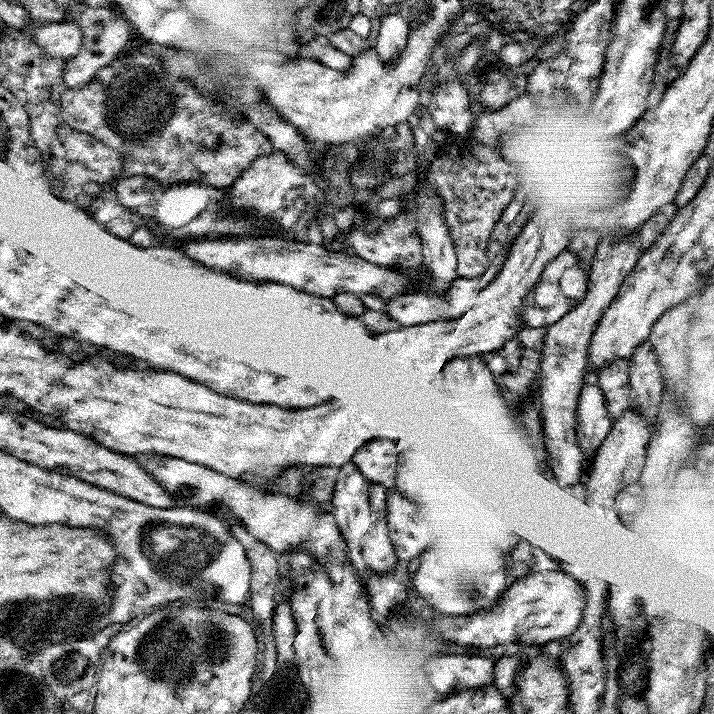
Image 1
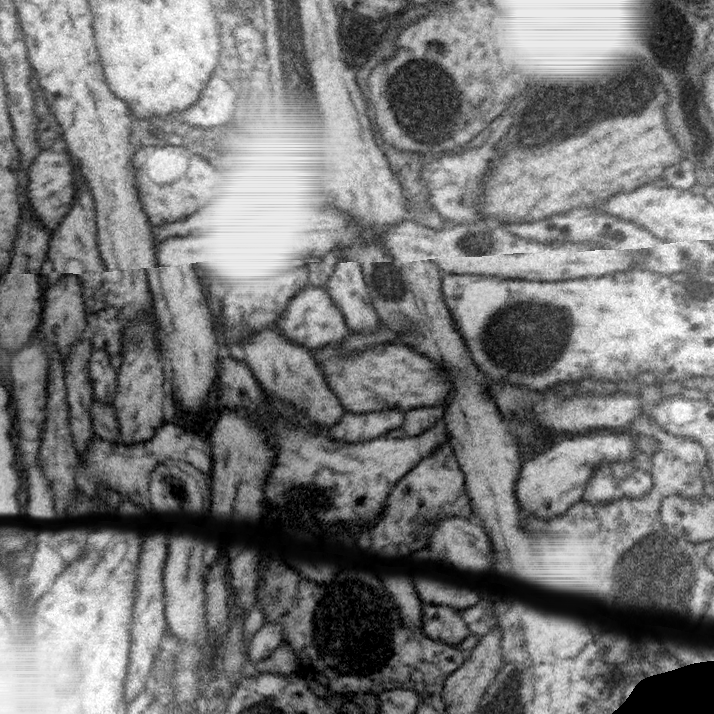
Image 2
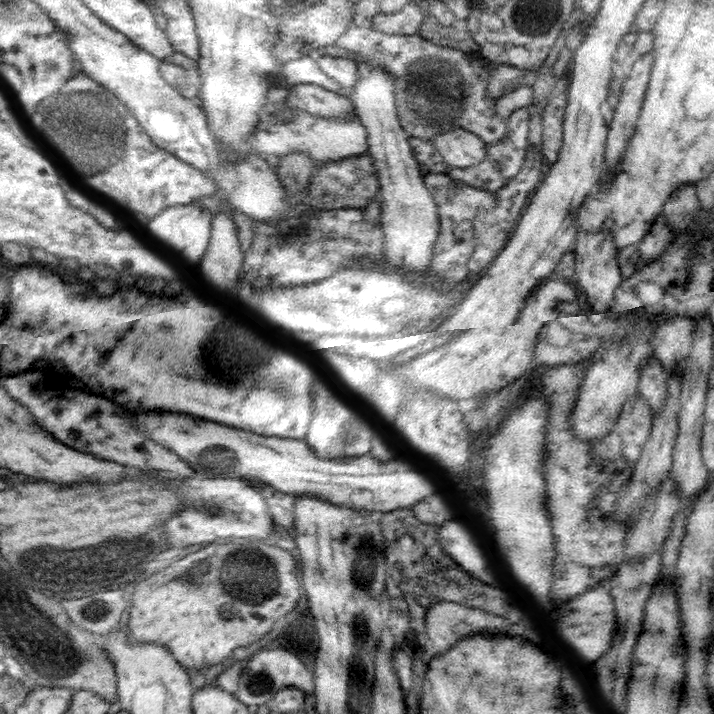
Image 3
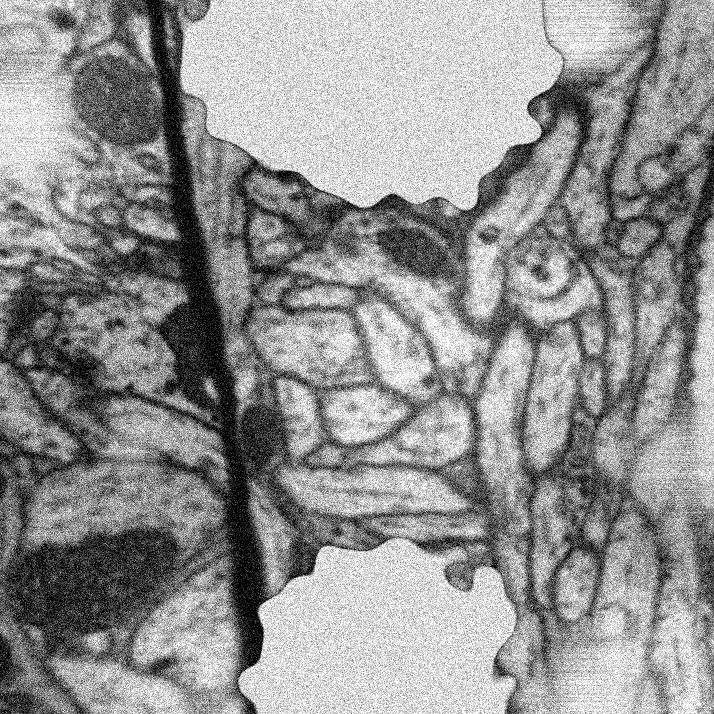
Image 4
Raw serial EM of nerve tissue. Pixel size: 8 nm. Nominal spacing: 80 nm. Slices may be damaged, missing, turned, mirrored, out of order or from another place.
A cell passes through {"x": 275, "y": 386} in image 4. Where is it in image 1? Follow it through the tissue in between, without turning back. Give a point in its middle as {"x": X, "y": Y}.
{"x": 351, "y": 502}

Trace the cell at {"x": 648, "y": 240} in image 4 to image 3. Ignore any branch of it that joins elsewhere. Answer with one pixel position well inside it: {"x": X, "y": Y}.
{"x": 661, "y": 236}

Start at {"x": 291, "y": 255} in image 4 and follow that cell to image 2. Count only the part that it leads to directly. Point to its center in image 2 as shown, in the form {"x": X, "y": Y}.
{"x": 435, "y": 487}

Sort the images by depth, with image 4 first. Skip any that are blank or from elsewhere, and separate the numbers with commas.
4, 2, 3, 1

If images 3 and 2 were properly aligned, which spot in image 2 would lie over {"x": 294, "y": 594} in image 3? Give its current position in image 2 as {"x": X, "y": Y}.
{"x": 372, "y": 84}

